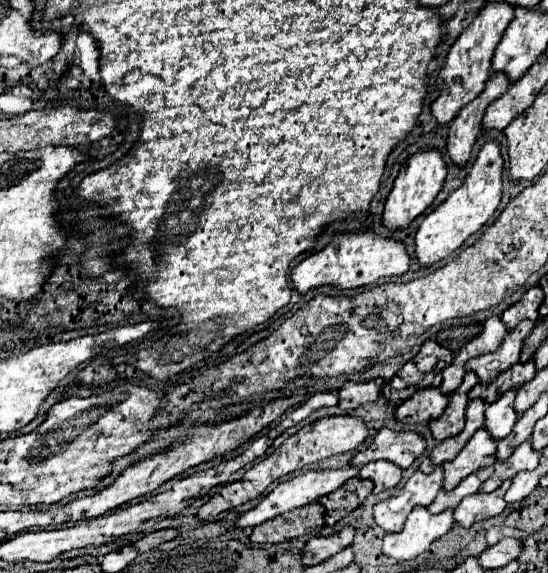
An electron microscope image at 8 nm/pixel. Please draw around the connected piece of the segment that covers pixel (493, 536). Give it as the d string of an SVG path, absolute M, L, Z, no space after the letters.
M495 526L495 528L491 528L489 532L487 532L487 542L489 542L489 546L493 546L493 544L497 544L499 540L503 540L503 538L507 538L507 536L513 536L513 538L519 538L521 536L521 532L519 530L515 530L515 528L499 528L499 526Z

